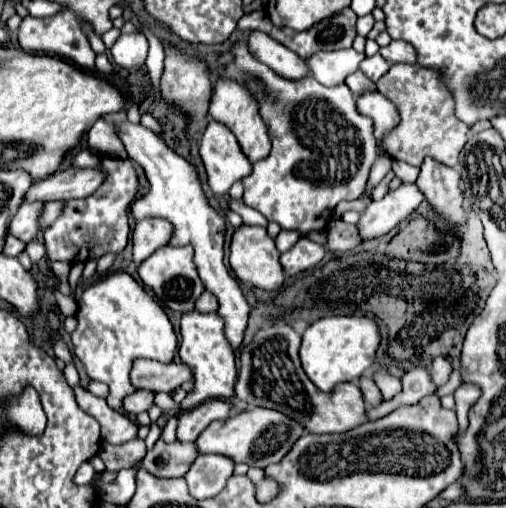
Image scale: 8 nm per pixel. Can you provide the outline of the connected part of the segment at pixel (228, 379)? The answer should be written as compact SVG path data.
M185 312L181 318L181 344L179 344L179 356L181 360L191 366L193 370L193 380L195 380L195 388L187 394L180 404L173 402L169 394L155 394L154 403L163 411L178 407L181 410L193 408L205 400L211 398L231 398L233 386L235 386L235 376L237 376L237 368L235 368L235 354L229 346L229 342L223 336L223 322L221 316L217 312Z

